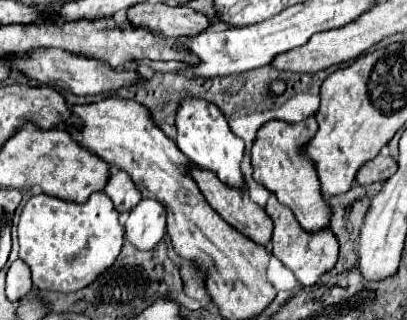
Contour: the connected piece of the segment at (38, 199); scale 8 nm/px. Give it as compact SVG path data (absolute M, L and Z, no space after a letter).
M103 191L93 193L81 205L69 203L63 199L55 199L51 195L43 195L43 193L33 195L21 211L17 233L19 233L19 257L31 269L33 285L43 291L61 291L61 293L79 291L79 289L91 285L101 273L111 269L111 265L115 263L115 259L121 253L123 237L125 237L125 229L119 223L119 213L117 213L113 201Z

